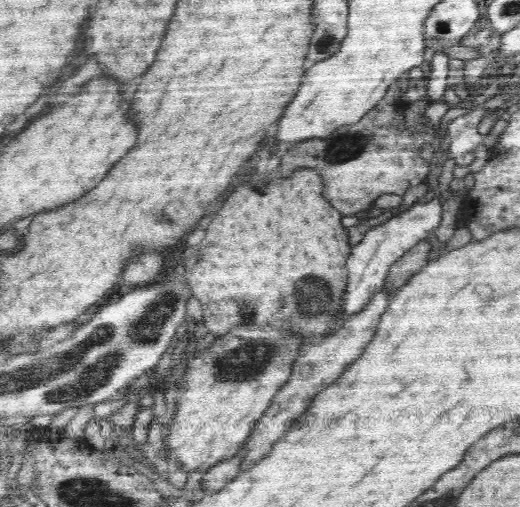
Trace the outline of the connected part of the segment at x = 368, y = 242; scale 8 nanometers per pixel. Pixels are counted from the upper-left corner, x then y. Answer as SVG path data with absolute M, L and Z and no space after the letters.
M435 197L427 203L413 204L400 215L393 216L382 225L369 229L360 243L351 247L347 259L347 288L343 295L344 314L350 316L359 313L372 302L372 297L380 292L390 266L400 259L411 247L427 239L428 233L434 233L442 219L442 200Z

